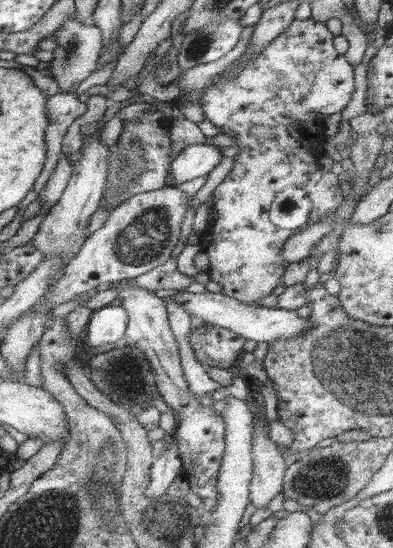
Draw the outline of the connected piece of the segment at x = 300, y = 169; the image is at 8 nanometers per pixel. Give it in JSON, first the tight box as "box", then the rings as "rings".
{"box":[199,18,356,305],"rings":[[[309,18],[306,21],[300,21],[298,19],[295,23],[292,23],[288,29],[281,33],[281,35],[250,65],[246,65],[236,77],[232,77],[232,73],[229,75],[224,75],[221,81],[216,85],[210,85],[209,91],[204,95],[203,99],[200,101],[201,108],[204,112],[204,117],[206,117],[211,123],[216,125],[219,128],[220,133],[225,133],[228,136],[235,138],[235,144],[238,147],[239,153],[234,156],[234,164],[231,171],[228,173],[226,178],[216,187],[213,192],[213,207],[218,211],[218,217],[212,223],[212,226],[207,227],[206,232],[199,235],[199,244],[203,247],[203,251],[210,256],[210,277],[213,281],[217,282],[222,287],[222,293],[227,296],[236,298],[241,302],[254,305],[256,299],[262,299],[266,295],[272,294],[272,291],[280,285],[280,279],[286,271],[286,266],[289,263],[286,263],[282,259],[282,252],[284,252],[284,244],[288,242],[288,239],[291,239],[296,233],[303,231],[302,229],[281,229],[277,227],[275,223],[272,223],[271,220],[271,210],[273,201],[277,198],[278,193],[290,189],[290,188],[302,188],[308,191],[309,196],[313,201],[313,210],[311,213],[311,218],[309,224],[320,222],[322,218],[326,218],[330,212],[336,212],[336,208],[344,202],[344,197],[342,195],[342,190],[338,189],[340,185],[340,175],[332,174],[330,170],[322,170],[320,164],[318,164],[318,159],[320,158],[319,148],[321,147],[322,141],[325,139],[322,137],[322,128],[324,128],[324,117],[329,115],[336,115],[336,113],[341,113],[344,111],[344,108],[350,99],[352,99],[352,93],[356,91],[356,79],[354,79],[354,66],[352,62],[348,61],[348,58],[345,54],[340,54],[336,47],[334,47],[336,35],[326,27],[324,23],[315,21],[314,19]]]}

